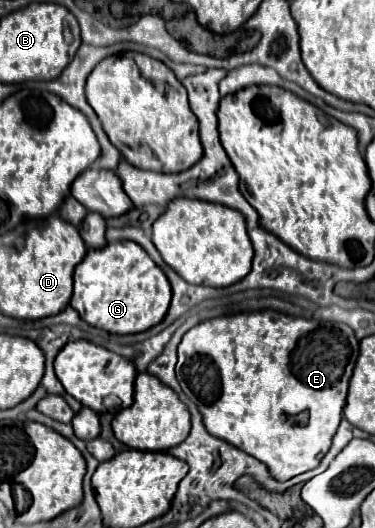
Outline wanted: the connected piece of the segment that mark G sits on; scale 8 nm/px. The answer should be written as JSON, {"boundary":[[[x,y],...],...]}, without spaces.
{"boundary":[[[109,242],[107,246],[99,250],[87,252],[81,264],[77,264],[75,274],[73,274],[73,296],[71,296],[71,308],[77,310],[81,320],[87,324],[113,332],[113,334],[137,334],[145,332],[151,326],[159,324],[169,308],[171,302],[171,286],[163,270],[147,256],[147,252],[135,244],[135,242]]]}

